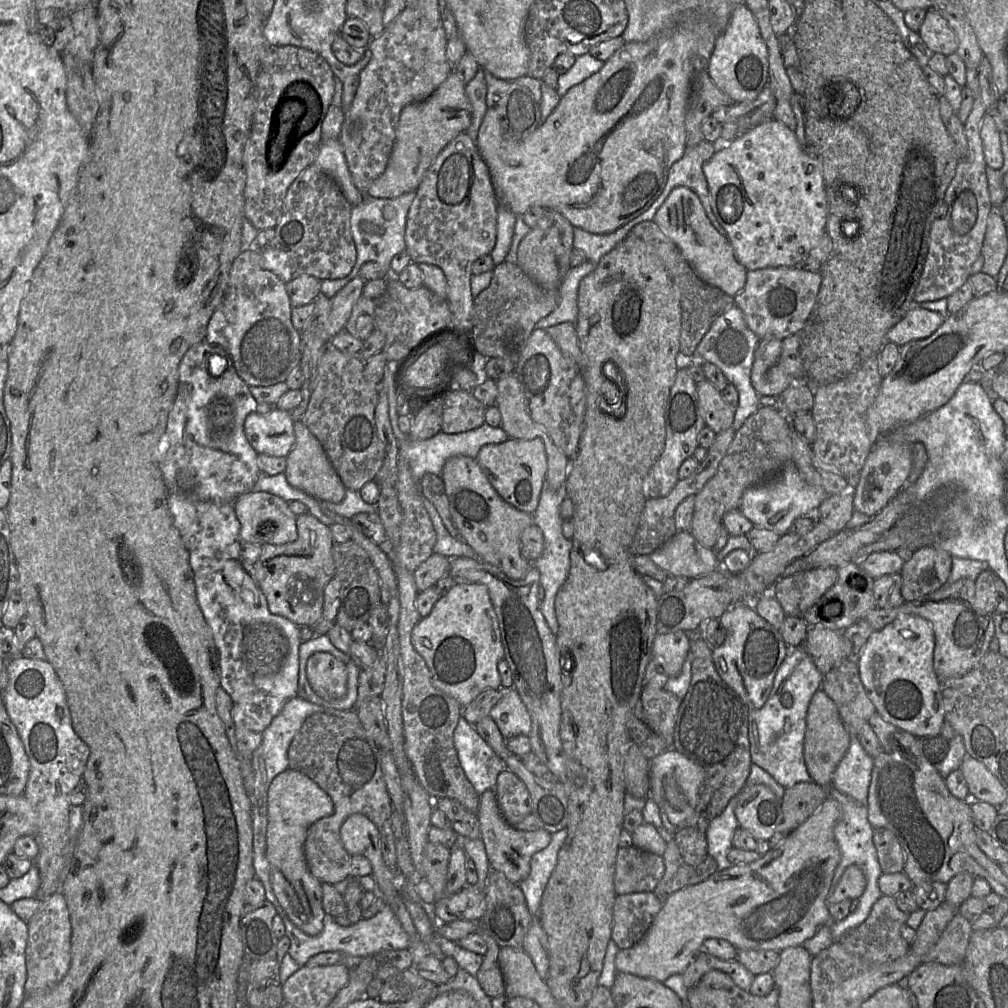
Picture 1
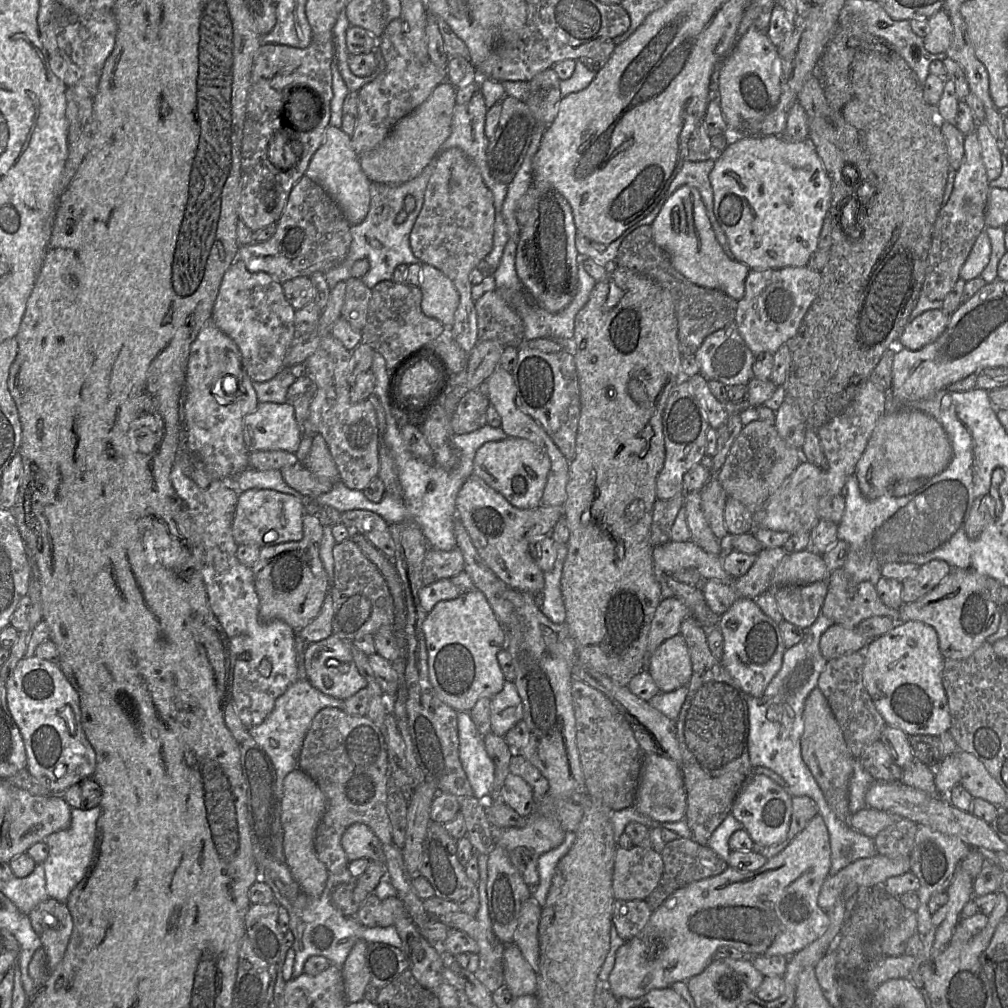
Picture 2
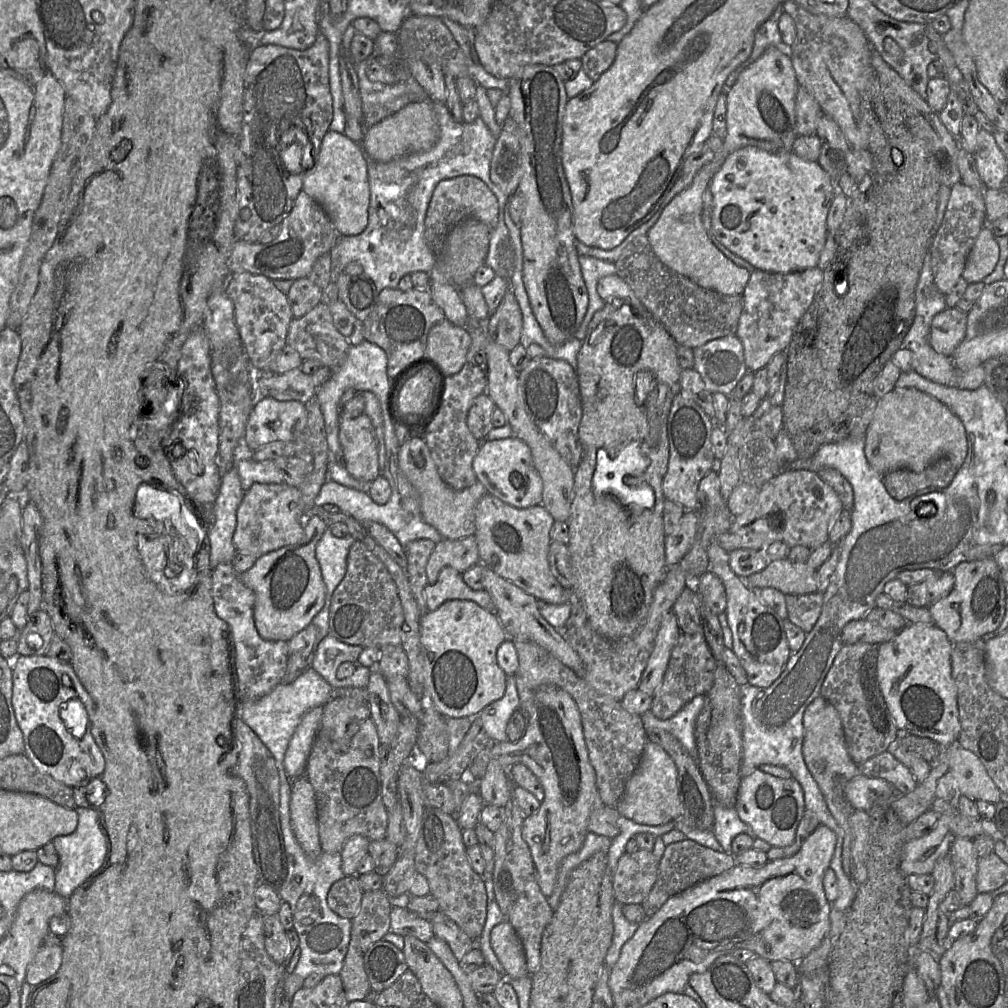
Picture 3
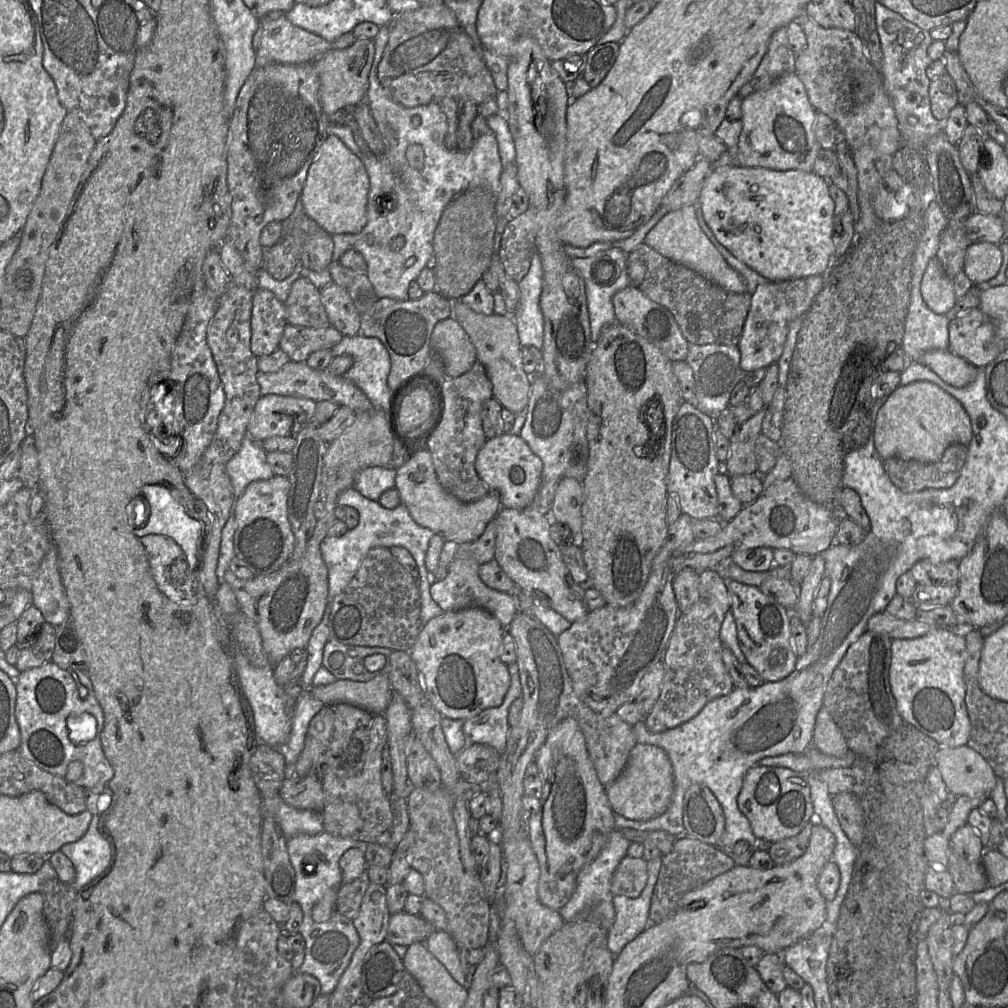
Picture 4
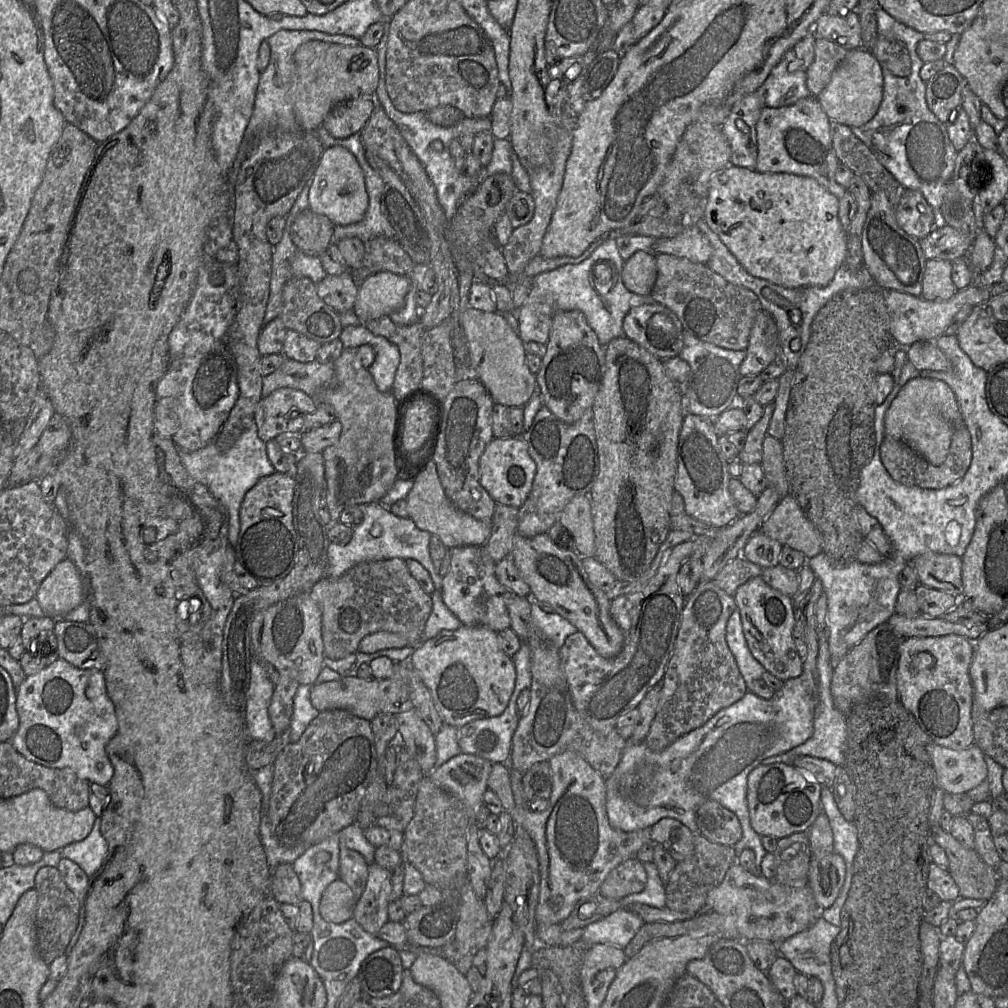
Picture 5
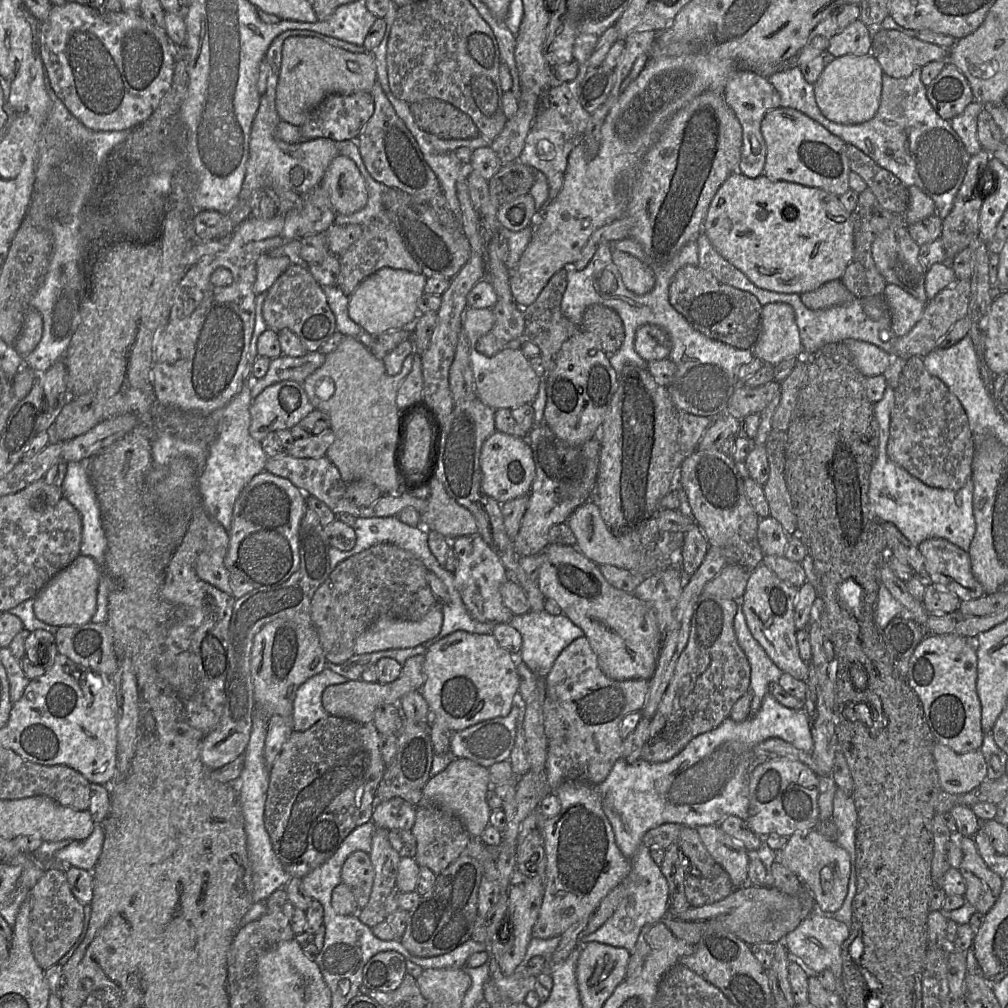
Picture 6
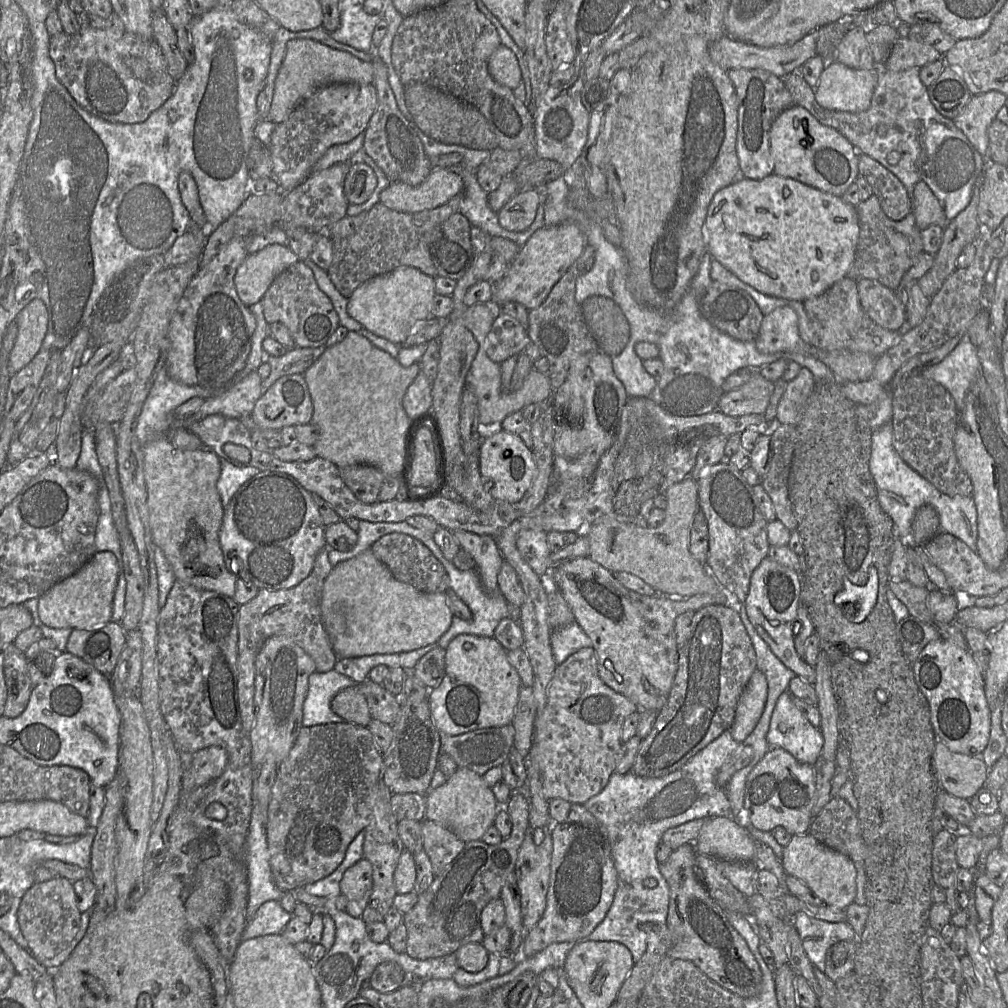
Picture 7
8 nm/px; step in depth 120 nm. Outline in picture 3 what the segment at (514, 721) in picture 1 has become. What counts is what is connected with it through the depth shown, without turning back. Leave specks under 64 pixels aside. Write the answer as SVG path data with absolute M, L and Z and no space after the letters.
M506 675L504 696L486 706L476 717L480 719L486 734L493 742L505 742L507 741L506 727L508 721L519 708L520 699L516 681L511 679L511 675Z

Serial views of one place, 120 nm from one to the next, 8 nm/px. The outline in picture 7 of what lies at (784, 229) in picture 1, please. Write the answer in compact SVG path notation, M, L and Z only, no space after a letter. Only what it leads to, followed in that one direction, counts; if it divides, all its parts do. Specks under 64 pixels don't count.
M777 174L762 179L739 176L718 190L708 206L705 228L707 252L740 280L764 294L801 302L823 293L846 276L859 236L854 206L837 195Z

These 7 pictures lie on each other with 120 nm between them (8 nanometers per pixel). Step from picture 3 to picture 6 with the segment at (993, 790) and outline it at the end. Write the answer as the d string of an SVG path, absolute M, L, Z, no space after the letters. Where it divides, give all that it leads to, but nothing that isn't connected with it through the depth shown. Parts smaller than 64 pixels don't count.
M937 742L933 754L943 791L965 794L987 778L987 764L980 750L960 754Z

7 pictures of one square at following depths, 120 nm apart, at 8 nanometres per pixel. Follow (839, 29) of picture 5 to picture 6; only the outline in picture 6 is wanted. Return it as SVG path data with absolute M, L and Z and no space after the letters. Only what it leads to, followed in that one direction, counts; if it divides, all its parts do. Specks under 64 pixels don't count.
M859 19L853 21L830 39L827 52L834 57L871 55L871 34Z

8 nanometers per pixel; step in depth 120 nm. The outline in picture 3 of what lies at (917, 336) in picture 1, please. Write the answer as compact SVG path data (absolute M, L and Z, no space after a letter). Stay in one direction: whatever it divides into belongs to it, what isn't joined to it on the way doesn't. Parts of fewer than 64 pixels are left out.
M946 308L932 320L929 343L939 354L951 357L966 334L967 313Z

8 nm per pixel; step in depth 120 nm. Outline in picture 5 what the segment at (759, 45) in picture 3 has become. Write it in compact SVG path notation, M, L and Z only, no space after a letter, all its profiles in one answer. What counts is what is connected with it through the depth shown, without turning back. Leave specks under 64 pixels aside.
M792 49L784 54L756 92L771 108L789 106L811 96L806 86L806 73L801 70L801 61Z

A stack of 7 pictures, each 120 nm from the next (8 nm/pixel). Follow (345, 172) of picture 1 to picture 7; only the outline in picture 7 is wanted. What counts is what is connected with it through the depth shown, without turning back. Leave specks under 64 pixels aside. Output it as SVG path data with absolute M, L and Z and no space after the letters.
M354 162L344 181L344 194L349 204L362 204L373 194L377 186L374 170L364 162Z

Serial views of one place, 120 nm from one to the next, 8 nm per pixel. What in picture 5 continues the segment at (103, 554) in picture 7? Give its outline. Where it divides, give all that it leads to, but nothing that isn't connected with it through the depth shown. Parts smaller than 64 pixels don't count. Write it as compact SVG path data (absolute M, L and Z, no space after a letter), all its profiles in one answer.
M68 559L60 562L39 586L35 599L45 616L61 620L84 601L80 574Z

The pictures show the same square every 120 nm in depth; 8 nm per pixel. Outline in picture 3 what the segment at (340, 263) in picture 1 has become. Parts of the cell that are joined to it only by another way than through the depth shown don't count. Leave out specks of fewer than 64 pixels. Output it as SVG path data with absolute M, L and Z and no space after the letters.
M303 190L297 195L290 213L280 226L281 231L277 237L266 244L236 240L228 258L231 274L249 272L263 275L270 280L307 277L315 261L321 255L330 253L341 237L321 206Z

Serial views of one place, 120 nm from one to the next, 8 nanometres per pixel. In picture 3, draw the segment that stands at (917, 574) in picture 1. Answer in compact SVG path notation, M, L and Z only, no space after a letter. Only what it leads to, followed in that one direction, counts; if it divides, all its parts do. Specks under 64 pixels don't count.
M941 572L938 577L908 586L906 602L914 607L928 608L947 597L952 591L954 583L953 572Z

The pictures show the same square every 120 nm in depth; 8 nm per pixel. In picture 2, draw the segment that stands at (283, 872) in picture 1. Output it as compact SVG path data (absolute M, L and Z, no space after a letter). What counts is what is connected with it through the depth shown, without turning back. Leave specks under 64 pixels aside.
M294 769L285 776L280 799L280 821L283 830L285 863L301 890L311 897L320 896L329 874L326 866L318 859L314 847L316 827L325 810L325 795L309 775L301 769Z

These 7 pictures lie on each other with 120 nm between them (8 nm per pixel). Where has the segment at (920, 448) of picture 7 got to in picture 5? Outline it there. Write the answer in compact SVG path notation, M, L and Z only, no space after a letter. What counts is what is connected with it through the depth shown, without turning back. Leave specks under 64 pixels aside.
M965 426L957 429L952 436L945 461L938 466L930 464L905 442L890 436L886 436L883 440L880 453L883 465L895 481L906 486L917 486L923 489L941 489L956 484L966 474L972 461L972 439Z

